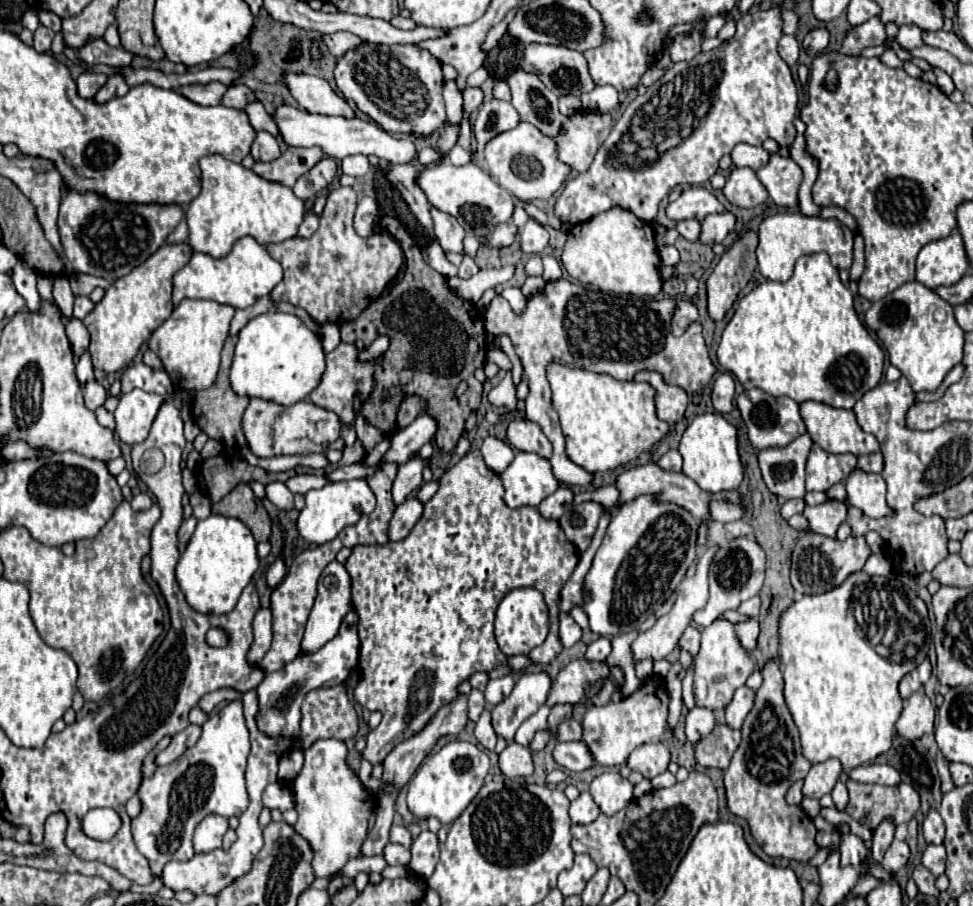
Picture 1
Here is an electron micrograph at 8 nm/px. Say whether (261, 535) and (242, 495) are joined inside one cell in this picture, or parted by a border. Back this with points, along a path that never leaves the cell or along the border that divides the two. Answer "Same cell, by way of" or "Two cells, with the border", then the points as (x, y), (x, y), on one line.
Same cell, by way of (249, 515)

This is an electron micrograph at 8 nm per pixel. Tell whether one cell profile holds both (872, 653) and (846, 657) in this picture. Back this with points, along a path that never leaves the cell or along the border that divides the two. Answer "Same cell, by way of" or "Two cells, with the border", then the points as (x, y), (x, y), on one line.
Same cell, by way of (859, 655)

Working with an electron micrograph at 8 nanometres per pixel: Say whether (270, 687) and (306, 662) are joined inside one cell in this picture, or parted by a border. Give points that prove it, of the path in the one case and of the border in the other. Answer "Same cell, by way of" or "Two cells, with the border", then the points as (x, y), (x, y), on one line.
Same cell, by way of (274, 687)

